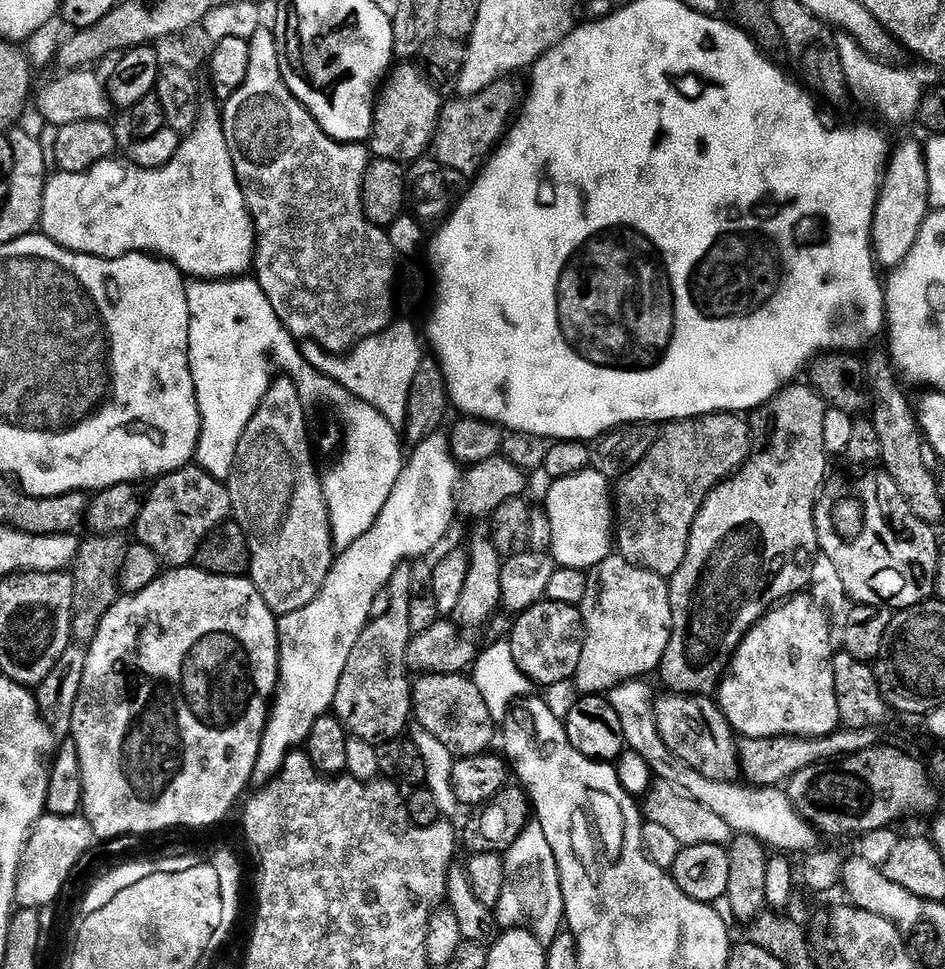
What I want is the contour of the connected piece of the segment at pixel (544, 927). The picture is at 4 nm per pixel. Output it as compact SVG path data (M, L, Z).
M528 822L515 841L507 845L508 852L502 856L502 883L500 894L494 900L494 915L501 929L525 929L544 946L550 945L562 931L564 919L564 899L558 862L542 826Z

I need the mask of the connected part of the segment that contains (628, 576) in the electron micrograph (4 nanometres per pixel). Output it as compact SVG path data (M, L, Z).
M611 554L594 569L591 604L592 609L582 616L584 645L574 677L577 693L608 694L625 682L639 681L647 672L655 673L672 637L668 580Z

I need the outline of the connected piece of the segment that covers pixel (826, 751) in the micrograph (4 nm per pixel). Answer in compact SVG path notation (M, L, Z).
M837 730L829 736L767 736L766 738L743 737L735 749L735 759L740 762L740 772L747 783L755 787L787 785L794 774L806 770L815 764L831 762L837 758L852 755L865 747L865 733Z

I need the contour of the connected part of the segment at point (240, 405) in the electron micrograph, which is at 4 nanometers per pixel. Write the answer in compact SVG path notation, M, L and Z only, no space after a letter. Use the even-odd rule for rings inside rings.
M255 278L230 280L196 280L187 285L188 290L188 357L186 363L200 407L200 441L196 443L195 463L217 478L227 477L230 471L230 450L242 438L250 418L258 410L263 396L274 381L271 352L297 351L297 341L284 328L284 323L274 314L270 298Z

